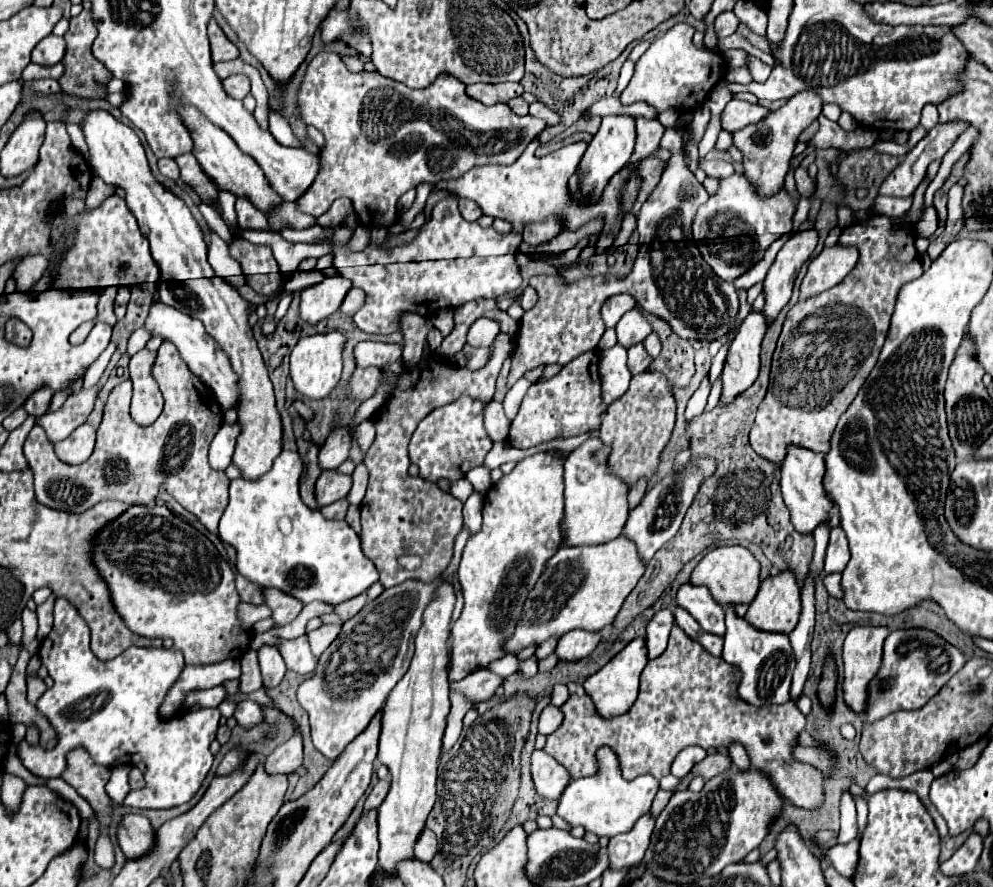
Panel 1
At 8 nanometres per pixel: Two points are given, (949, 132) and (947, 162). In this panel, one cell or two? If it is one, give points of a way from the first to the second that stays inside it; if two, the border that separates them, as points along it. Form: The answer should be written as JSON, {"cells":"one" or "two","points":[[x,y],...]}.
{"cells":"two","points":[[941,160],[958,140],[958,137],[961,137],[962,133],[965,133],[966,129],[969,129],[971,126]]}

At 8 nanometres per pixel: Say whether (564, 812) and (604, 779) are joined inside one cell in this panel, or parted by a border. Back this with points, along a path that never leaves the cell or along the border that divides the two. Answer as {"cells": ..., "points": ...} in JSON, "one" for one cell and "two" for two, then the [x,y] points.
{"cells":"one","points":[[586,801]]}

